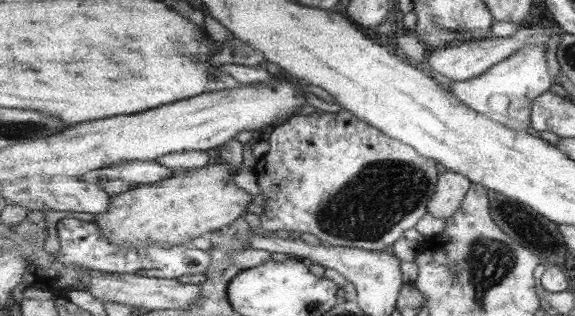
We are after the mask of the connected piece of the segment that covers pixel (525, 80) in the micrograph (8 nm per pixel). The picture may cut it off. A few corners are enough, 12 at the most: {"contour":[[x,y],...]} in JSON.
{"contour":[[546,45],[518,50],[448,89],[514,130],[555,83]]}

